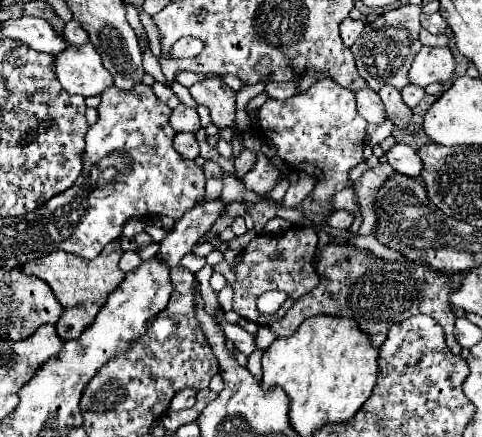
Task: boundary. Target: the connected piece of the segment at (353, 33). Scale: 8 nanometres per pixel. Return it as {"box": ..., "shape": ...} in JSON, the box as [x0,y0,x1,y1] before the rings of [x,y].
{"box":[339,17,365,47],"shape":[[[349,17],[341,23],[341,27],[339,27],[341,29],[341,41],[345,41],[345,47],[351,47],[357,41],[363,27],[365,27],[363,21],[353,21]]]}

